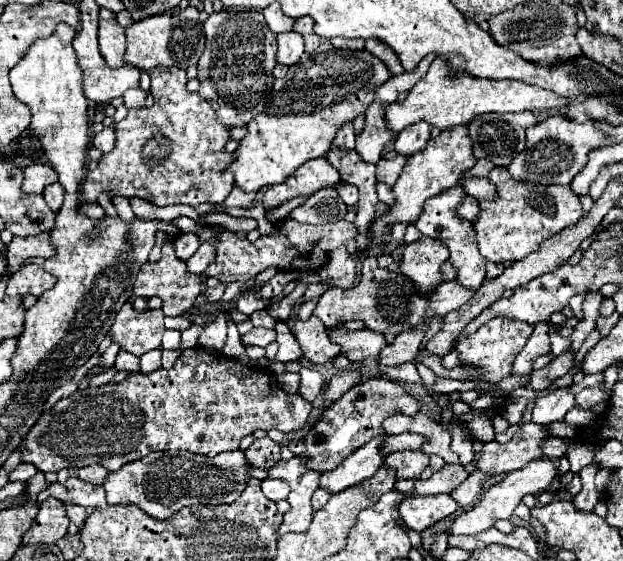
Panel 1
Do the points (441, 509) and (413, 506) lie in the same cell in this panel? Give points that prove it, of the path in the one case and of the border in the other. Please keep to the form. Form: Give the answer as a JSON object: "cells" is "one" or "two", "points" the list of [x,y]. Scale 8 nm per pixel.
{"cells":"one","points":[[428,507]]}

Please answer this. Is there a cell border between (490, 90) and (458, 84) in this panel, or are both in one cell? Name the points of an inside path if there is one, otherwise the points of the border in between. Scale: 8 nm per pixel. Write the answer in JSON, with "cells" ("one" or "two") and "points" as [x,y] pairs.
{"cells":"one","points":[[474,92]]}

